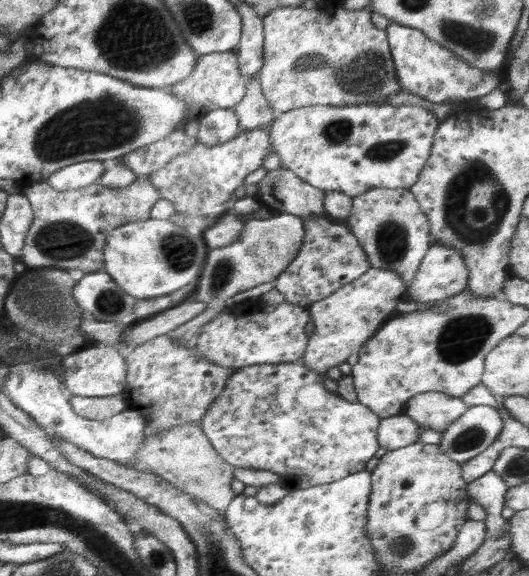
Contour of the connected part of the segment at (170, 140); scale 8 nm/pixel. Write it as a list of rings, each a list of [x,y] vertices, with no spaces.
[[[184,125],[176,126],[172,133],[164,136],[160,141],[129,151],[119,157],[126,167],[129,167],[136,177],[149,178],[160,168],[170,163],[177,155],[182,155],[194,146],[196,139],[184,133]]]

